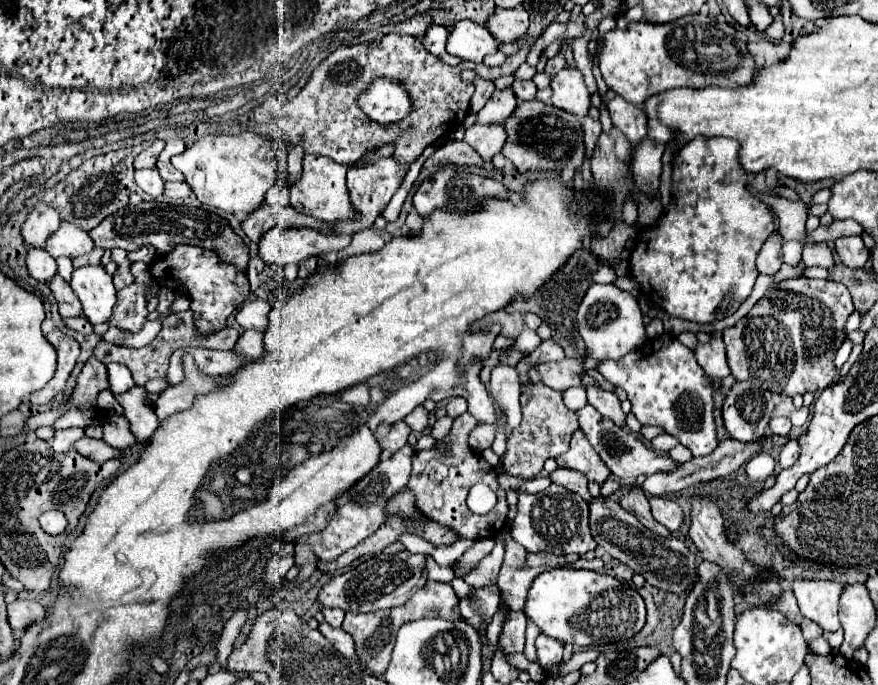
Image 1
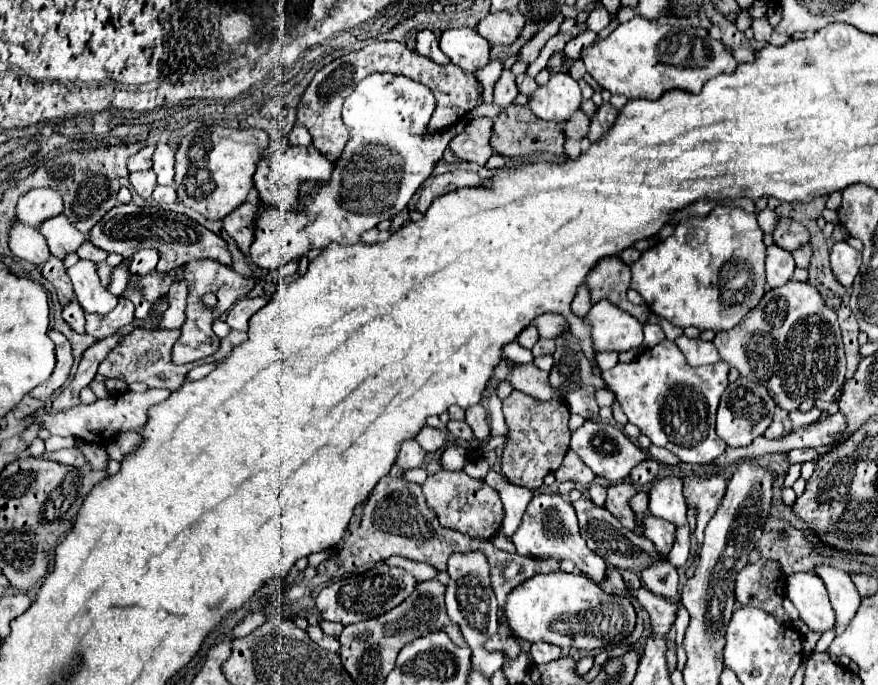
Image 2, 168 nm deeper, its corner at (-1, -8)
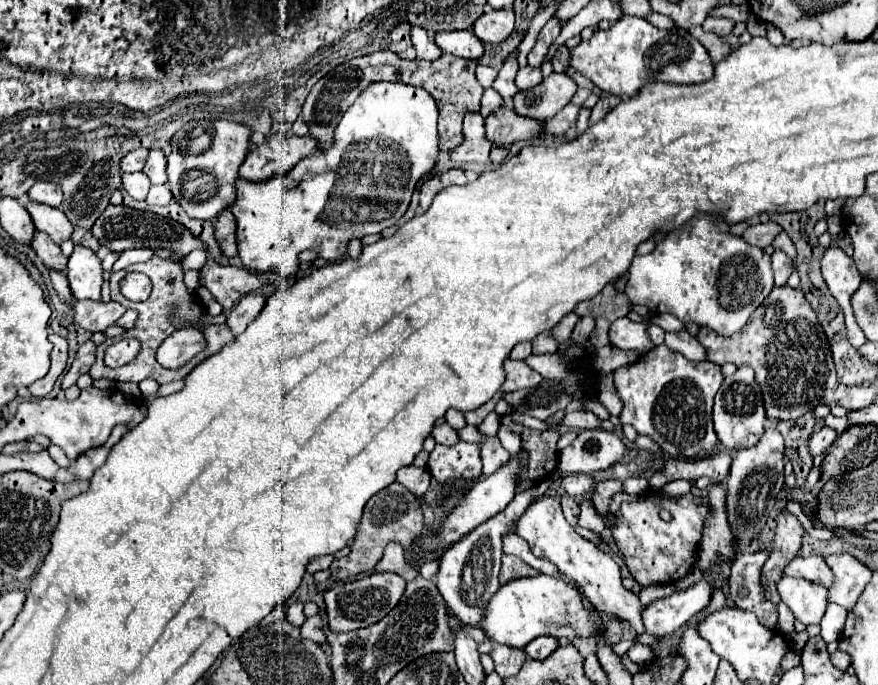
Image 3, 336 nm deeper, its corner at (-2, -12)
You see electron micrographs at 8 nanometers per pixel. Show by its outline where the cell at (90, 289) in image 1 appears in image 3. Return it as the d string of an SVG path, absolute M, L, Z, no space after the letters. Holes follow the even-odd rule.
M75 246L67 264L67 280L75 300L101 300L103 270L95 252Z

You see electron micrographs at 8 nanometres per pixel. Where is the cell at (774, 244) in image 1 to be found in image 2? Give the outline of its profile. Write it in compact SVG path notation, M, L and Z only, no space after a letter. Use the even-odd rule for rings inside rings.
M770 246L768 248L768 256L766 256L766 282L770 288L778 288L784 286L794 272L794 258L790 252L778 248L778 246Z

